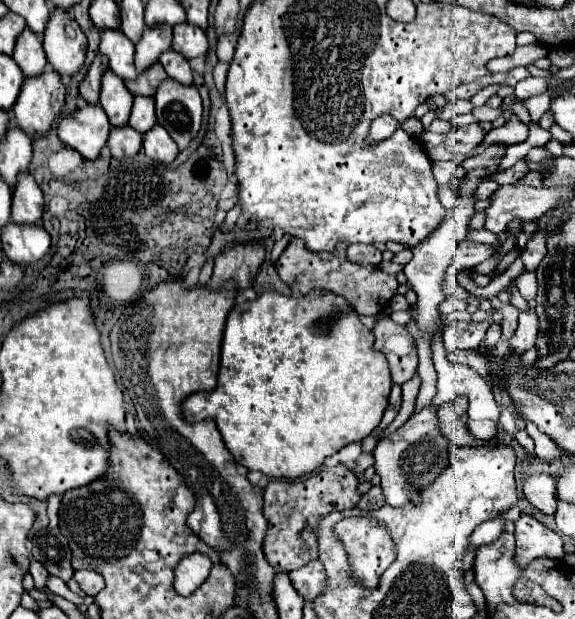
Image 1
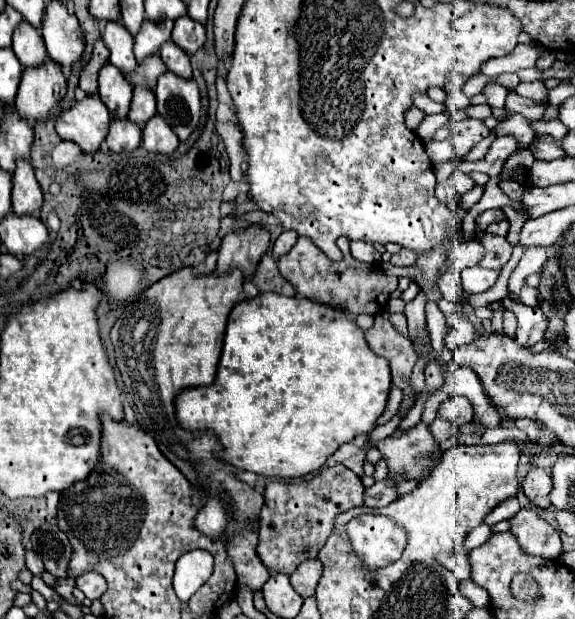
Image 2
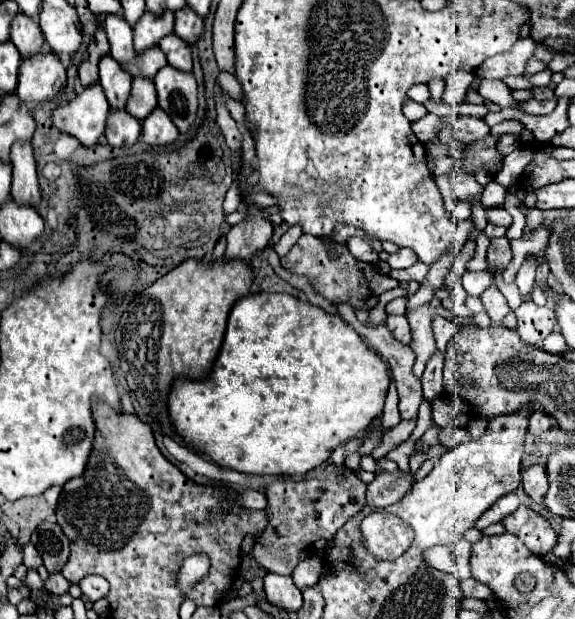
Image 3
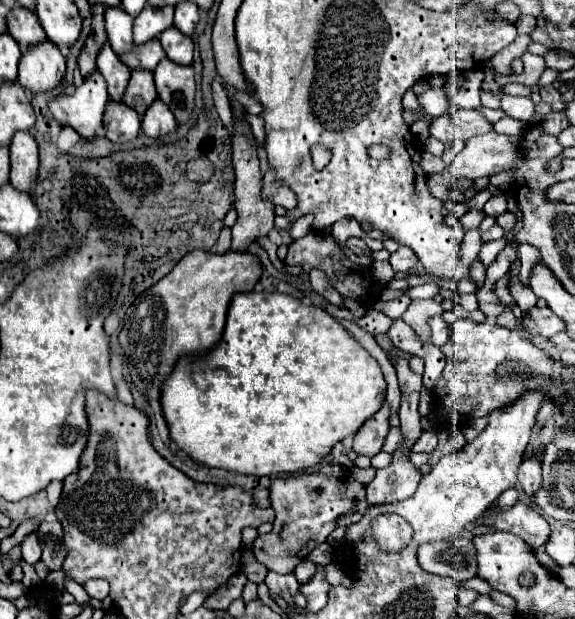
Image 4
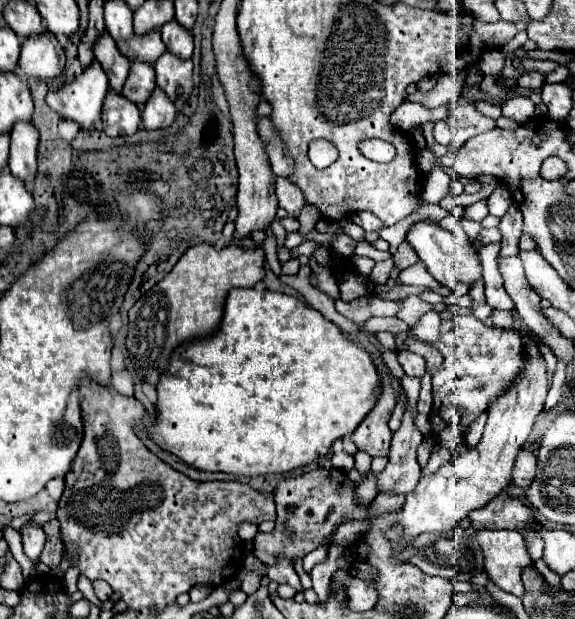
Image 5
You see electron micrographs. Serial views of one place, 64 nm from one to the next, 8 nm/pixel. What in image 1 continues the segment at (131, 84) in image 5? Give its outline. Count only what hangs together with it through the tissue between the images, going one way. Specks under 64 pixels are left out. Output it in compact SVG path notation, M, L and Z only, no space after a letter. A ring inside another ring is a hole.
M144 96L134 98L134 108L132 108L128 126L132 126L140 134L146 134L148 130L154 128L154 124L156 124L156 118L154 118L154 100L148 100Z

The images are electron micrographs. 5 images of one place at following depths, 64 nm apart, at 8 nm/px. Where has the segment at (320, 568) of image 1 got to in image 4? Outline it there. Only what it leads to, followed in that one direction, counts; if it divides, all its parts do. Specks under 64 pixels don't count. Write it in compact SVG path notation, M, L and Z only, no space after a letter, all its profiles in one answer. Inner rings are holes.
M304 560L304 562L300 562L300 564L296 566L294 576L296 576L296 580L298 580L300 584L306 584L306 582L310 582L310 580L314 578L316 568L318 568L318 564L314 564L314 562L310 562L310 560Z

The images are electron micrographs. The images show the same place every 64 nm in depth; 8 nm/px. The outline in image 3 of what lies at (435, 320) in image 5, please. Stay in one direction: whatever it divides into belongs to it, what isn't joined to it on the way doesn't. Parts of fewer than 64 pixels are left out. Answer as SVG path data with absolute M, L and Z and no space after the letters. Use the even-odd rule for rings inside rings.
M438 318L434 324L434 338L436 338L436 346L438 350L446 356L446 348L448 348L448 340L456 334L456 324L452 320L446 320L446 318Z

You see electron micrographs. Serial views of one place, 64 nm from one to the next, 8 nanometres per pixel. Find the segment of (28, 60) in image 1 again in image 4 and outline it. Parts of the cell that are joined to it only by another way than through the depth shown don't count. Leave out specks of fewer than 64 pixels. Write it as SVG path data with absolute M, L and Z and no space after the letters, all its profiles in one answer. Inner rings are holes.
M16 8L16 12L8 16L8 34L18 42L22 52L28 52L28 48L38 46L46 40L36 14L28 12L26 8Z

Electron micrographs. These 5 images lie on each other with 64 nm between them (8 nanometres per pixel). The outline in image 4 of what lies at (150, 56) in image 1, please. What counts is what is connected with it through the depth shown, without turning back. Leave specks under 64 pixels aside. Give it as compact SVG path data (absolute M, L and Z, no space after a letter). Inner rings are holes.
M144 8L140 16L134 20L134 44L144 44L150 40L156 40L164 30L172 26L174 20L174 8L160 8L160 12L154 12L154 8Z

